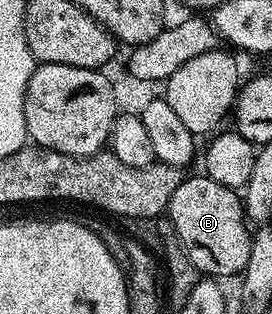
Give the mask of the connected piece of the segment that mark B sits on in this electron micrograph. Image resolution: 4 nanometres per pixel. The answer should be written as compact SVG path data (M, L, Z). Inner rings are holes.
M204 174L187 175L172 194L168 217L173 235L180 238L182 248L192 258L199 273L210 278L237 277L248 266L251 229L248 227L244 200L235 189L220 186Z

